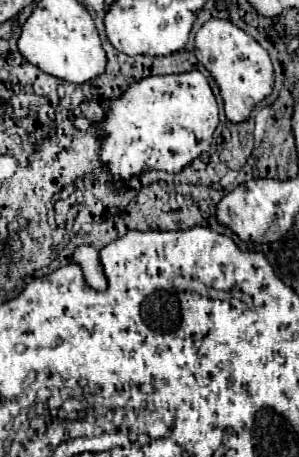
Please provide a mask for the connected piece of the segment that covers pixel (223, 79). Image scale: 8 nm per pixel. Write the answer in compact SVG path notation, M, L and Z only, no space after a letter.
M210 18L198 32L196 32L196 50L198 62L214 76L220 94L224 98L226 118L230 122L244 122L248 120L252 108L262 102L272 92L272 62L268 52L244 30L234 26L230 20Z

